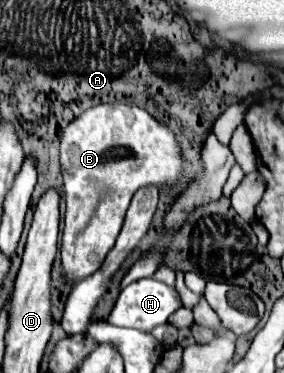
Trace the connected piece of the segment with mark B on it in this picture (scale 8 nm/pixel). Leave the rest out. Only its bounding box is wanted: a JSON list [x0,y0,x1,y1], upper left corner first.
[60,103,182,285]

